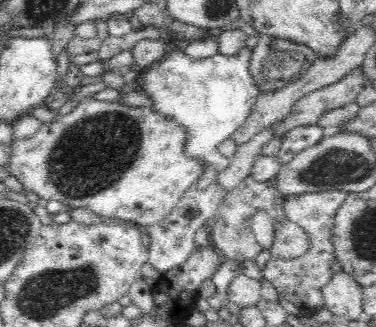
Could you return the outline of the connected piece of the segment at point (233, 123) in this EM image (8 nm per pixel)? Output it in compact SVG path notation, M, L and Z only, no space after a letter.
M172 46L170 54L165 53L158 66L144 72L142 88L138 91L150 96L152 106L148 107L148 110L152 111L152 114L160 115L160 118L170 118L172 122L178 122L176 126L184 127L186 132L184 154L189 160L204 160L203 167L210 165L215 169L215 166L218 166L218 172L228 170L230 162L226 162L226 158L218 152L218 147L243 126L260 94L252 75L248 73L250 56L251 49L244 47L236 53L218 53L208 58L192 58L185 53L185 48L182 51Z

